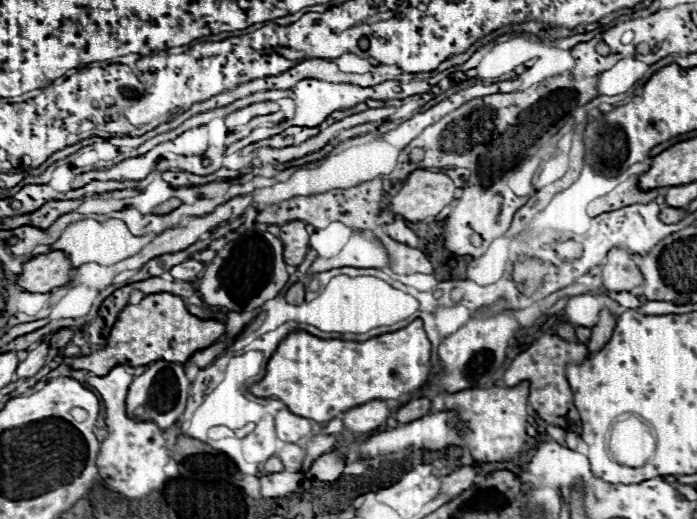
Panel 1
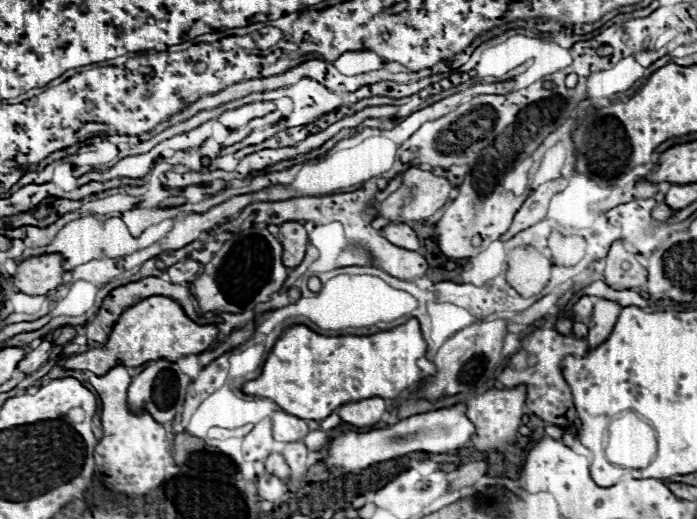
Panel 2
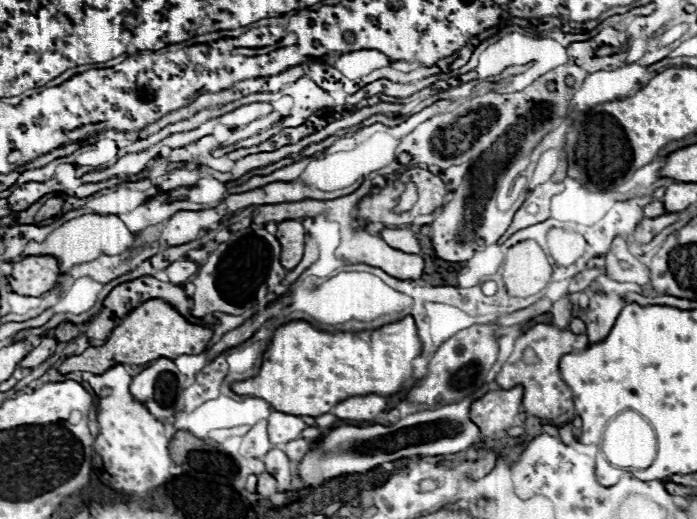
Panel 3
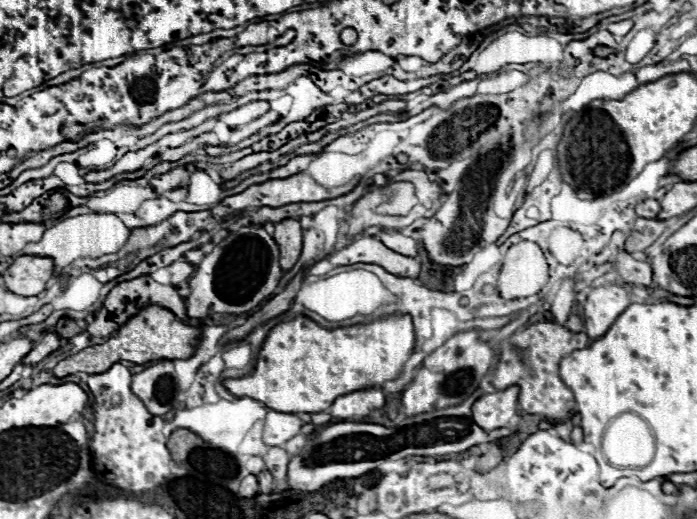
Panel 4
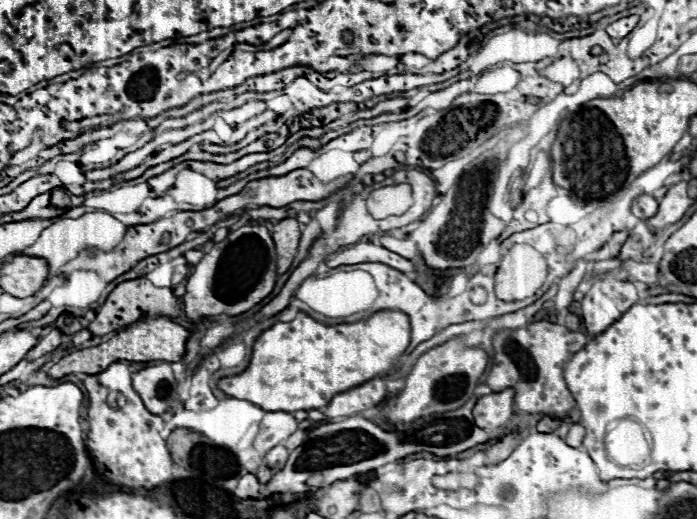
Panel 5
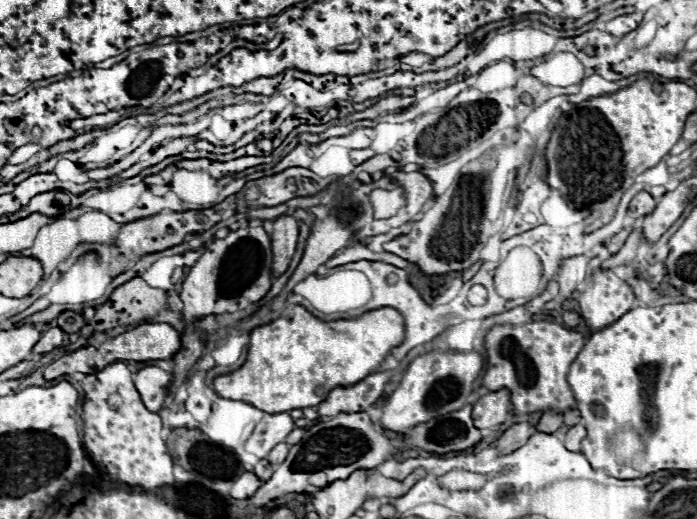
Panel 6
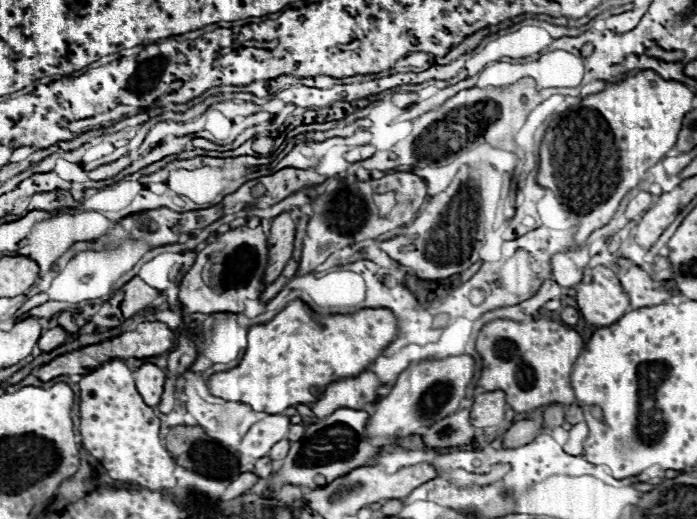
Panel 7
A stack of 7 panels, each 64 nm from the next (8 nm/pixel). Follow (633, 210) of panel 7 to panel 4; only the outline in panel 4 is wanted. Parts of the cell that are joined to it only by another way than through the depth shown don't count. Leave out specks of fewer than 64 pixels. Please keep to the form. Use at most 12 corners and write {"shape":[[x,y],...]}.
{"shape":[[646,198],[636,206],[640,218],[656,218],[660,202]]}

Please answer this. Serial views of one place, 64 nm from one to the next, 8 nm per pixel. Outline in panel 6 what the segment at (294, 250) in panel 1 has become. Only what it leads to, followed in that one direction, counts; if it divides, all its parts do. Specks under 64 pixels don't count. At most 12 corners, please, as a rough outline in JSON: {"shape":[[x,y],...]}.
{"shape":[[292,216],[272,232],[272,278],[286,272],[298,238]]}

